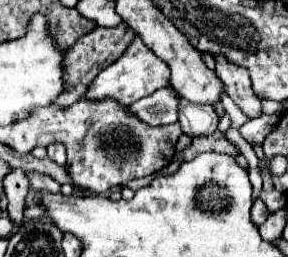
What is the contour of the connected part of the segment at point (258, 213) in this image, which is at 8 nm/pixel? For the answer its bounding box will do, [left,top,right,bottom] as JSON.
[251,200,269,226]

